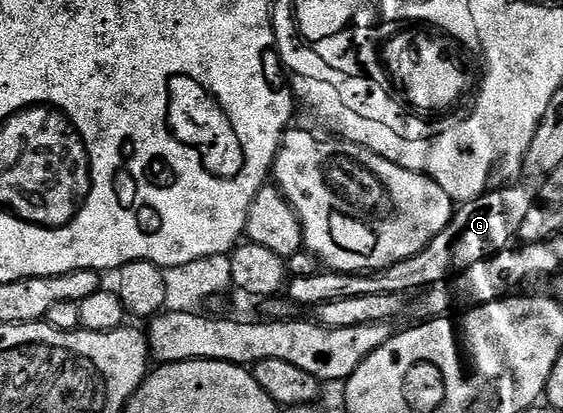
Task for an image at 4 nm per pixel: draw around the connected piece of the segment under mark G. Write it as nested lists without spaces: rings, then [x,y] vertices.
[[[510,183],[498,187],[498,190],[487,191],[471,201],[461,202],[455,208],[454,218],[448,227],[444,227],[444,231],[440,231],[440,235],[436,235],[436,239],[432,239],[424,251],[400,263],[392,263],[392,267],[364,273],[320,271],[316,275],[290,277],[284,289],[285,296],[290,296],[298,305],[317,307],[336,303],[340,299],[360,299],[360,295],[409,295],[410,292],[425,291],[432,285],[449,282],[472,267],[472,263],[480,263],[493,253],[501,253],[513,242],[510,240],[518,237],[520,223],[524,223],[524,218],[536,200],[536,189],[535,186],[514,184],[518,183]]]

